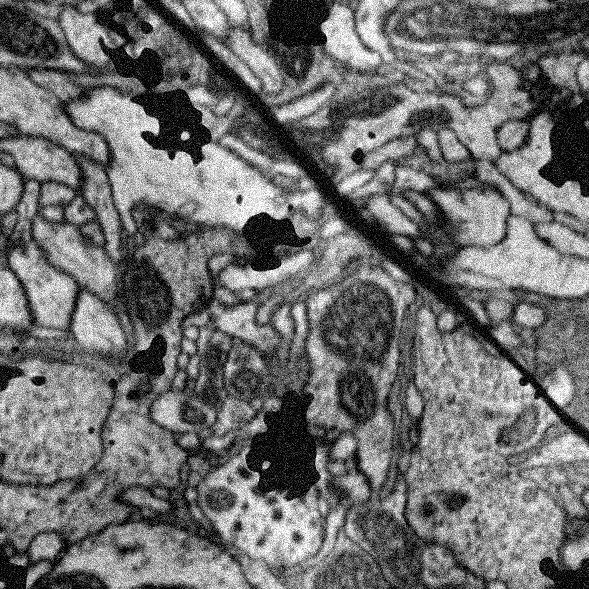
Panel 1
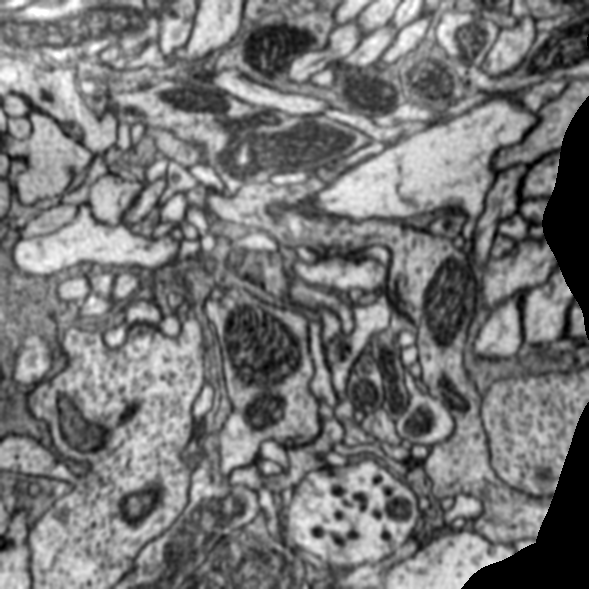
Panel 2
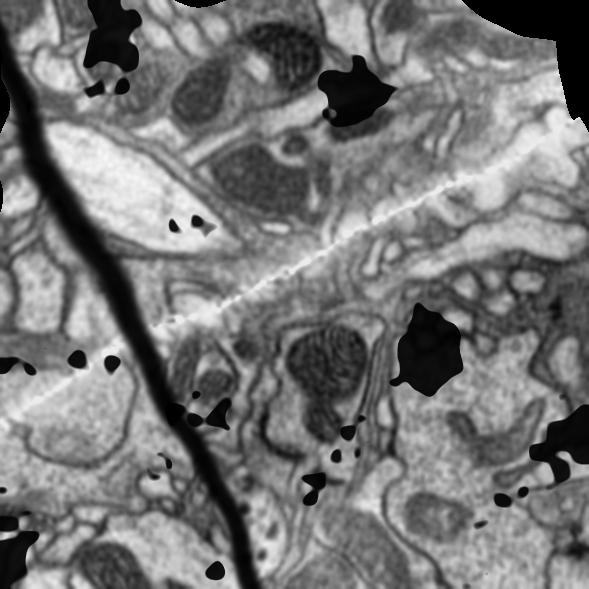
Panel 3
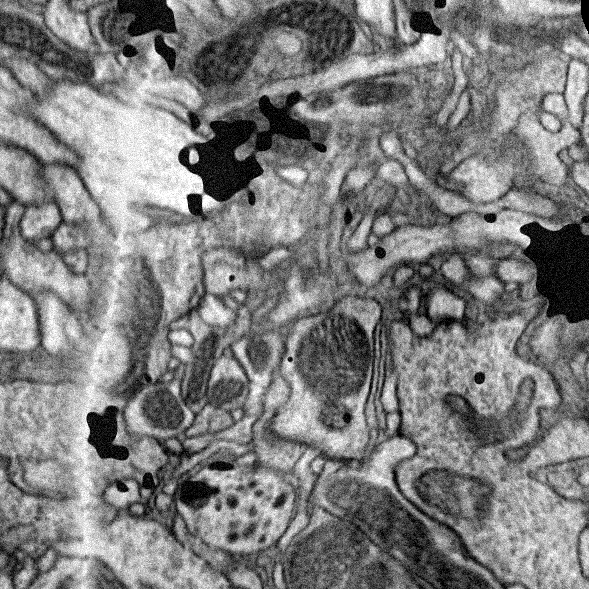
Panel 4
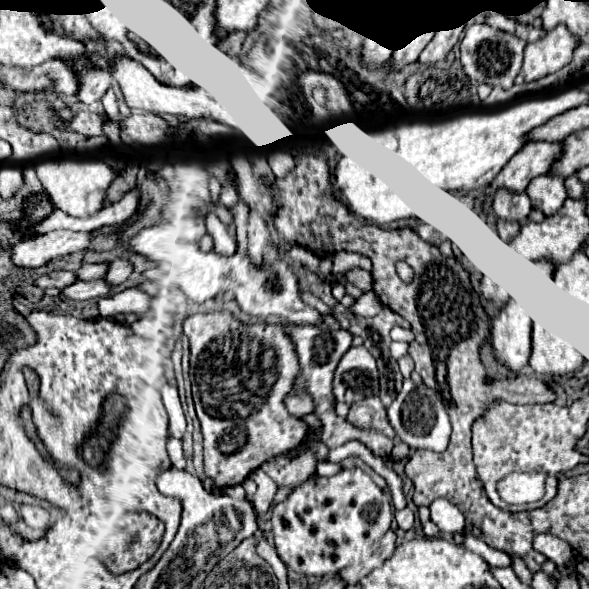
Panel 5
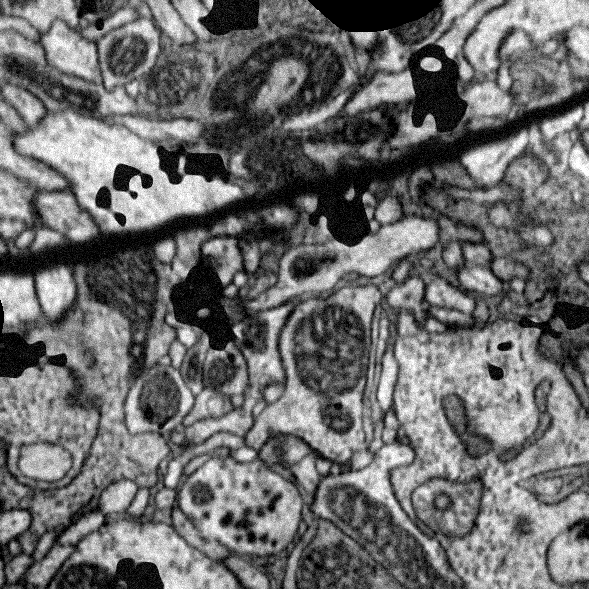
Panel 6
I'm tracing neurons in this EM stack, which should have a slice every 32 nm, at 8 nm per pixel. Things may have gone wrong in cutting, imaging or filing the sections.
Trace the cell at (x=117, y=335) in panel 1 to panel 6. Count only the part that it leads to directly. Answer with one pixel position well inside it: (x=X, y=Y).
(x=55, y=282)

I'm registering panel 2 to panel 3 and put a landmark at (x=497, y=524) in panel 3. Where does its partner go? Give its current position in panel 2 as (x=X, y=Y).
(x=83, y=515)

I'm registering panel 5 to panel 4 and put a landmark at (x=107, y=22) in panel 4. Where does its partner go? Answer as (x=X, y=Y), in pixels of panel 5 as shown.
(x=505, y=54)

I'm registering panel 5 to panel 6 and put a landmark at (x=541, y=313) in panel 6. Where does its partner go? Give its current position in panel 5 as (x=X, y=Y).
(x=27, y=310)

